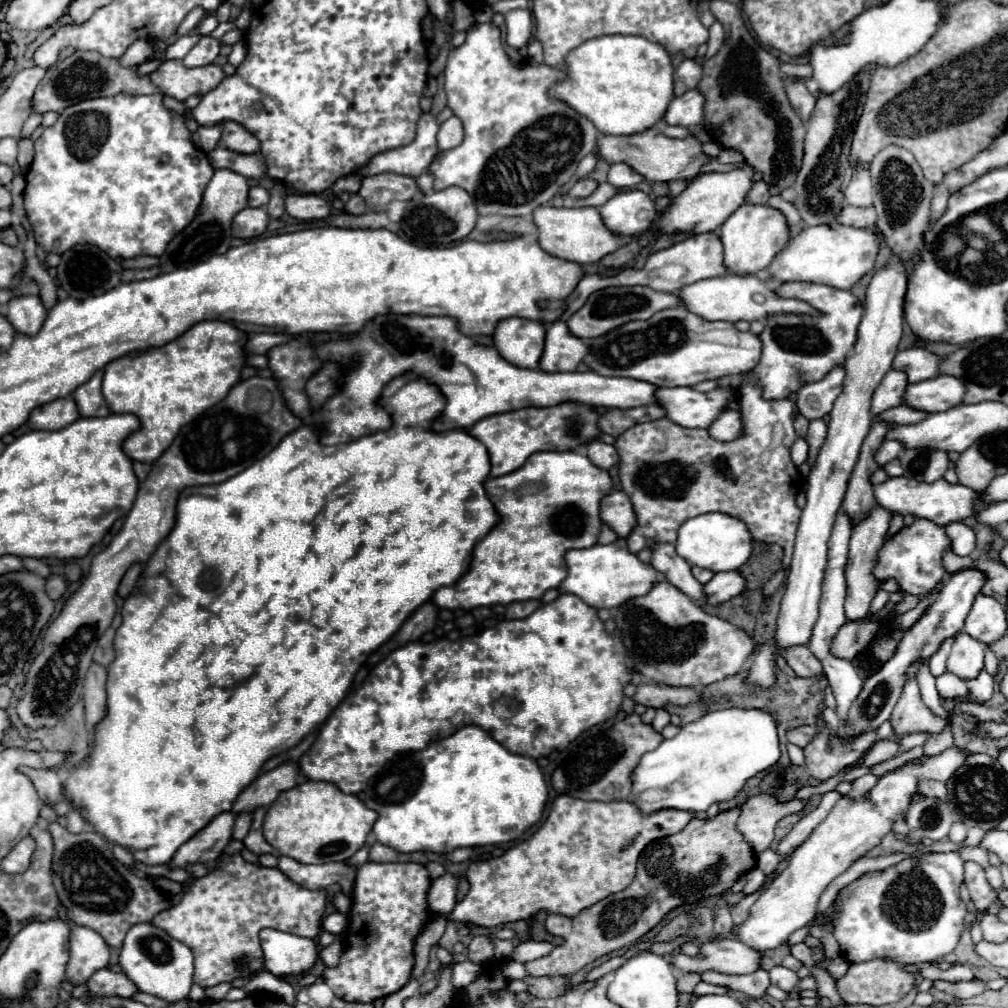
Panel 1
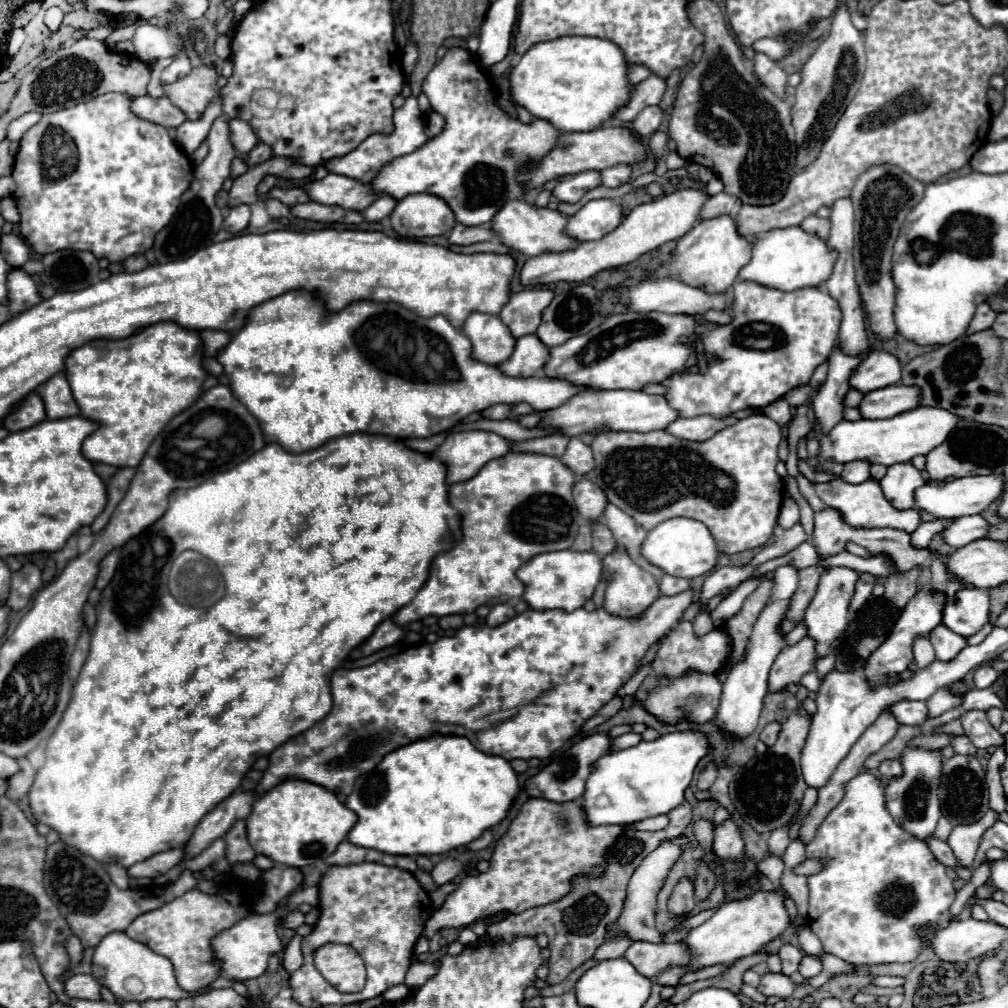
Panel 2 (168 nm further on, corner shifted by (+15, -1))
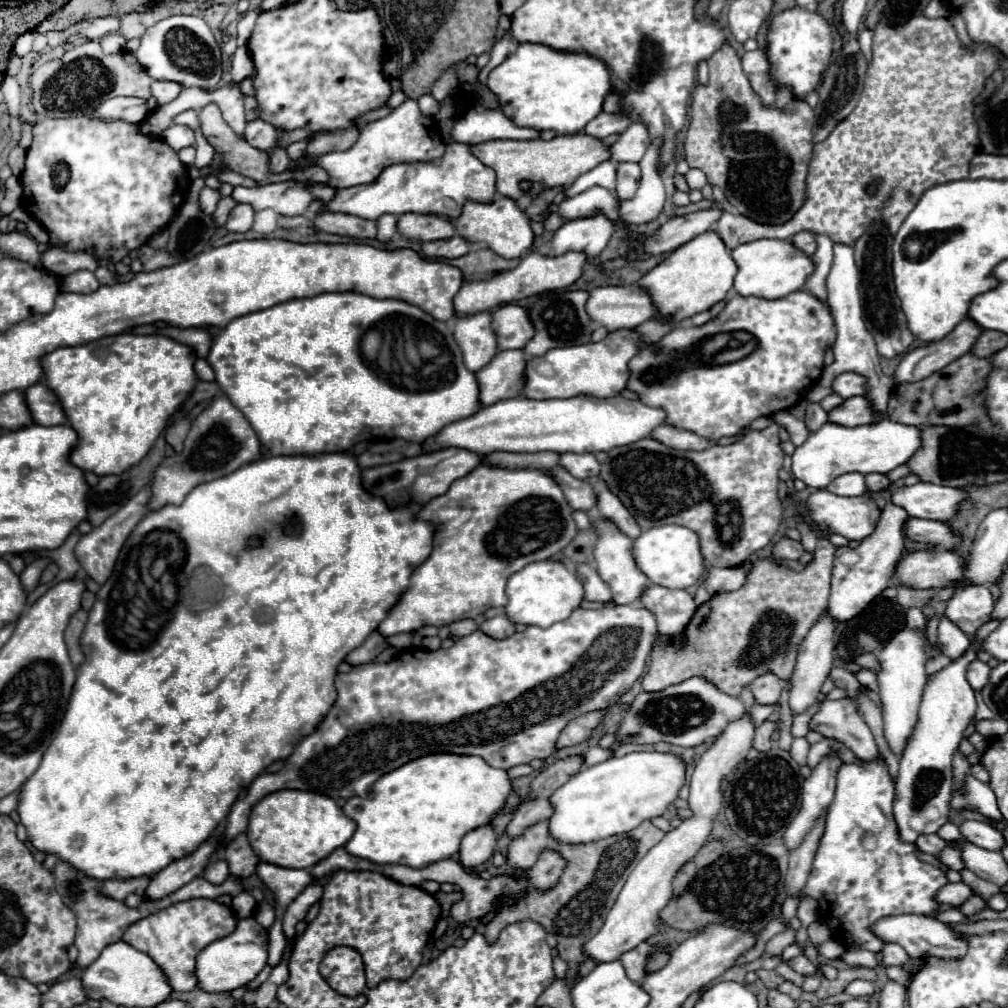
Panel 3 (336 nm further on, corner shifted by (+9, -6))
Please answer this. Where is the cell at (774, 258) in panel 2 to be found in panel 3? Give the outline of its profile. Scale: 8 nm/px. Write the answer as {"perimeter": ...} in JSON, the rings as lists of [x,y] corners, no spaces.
{"perimeter":[[[762,238],[742,244],[732,250],[732,258],[738,264],[734,290],[742,296],[760,296],[770,300],[784,298],[786,294],[802,290],[808,276],[816,268],[808,254],[802,254],[802,250],[798,250],[790,240],[778,240],[778,238]]]}

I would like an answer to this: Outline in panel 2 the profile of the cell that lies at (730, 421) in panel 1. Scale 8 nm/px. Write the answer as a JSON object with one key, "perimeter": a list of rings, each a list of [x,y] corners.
{"perimeter":[[[702,415],[702,417],[692,417],[692,419],[684,419],[678,417],[676,421],[672,421],[672,425],[668,425],[664,431],[684,439],[684,441],[706,441],[710,439],[716,431],[724,429],[734,423],[738,419],[734,417],[726,417],[724,419],[714,419],[710,415]]]}

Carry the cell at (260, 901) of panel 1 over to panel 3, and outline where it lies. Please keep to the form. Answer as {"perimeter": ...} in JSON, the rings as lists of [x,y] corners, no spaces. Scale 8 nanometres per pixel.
{"perimeter":[[[194,898],[194,900],[172,904],[170,908],[164,908],[156,914],[150,914],[148,918],[138,920],[124,932],[122,940],[140,952],[146,952],[164,970],[164,974],[168,976],[168,982],[174,990],[190,992],[198,986],[198,980],[194,978],[196,956],[210,942],[232,934],[236,924],[238,924],[238,920],[236,920],[232,908],[218,904],[216,900]]]}

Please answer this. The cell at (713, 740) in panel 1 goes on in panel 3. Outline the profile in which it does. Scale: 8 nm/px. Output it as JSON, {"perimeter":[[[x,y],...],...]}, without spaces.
{"perimeter":[[[632,752],[596,766],[586,766],[552,794],[554,814],[550,816],[550,834],[560,842],[586,844],[630,832],[646,820],[664,816],[684,784],[686,762],[674,752]]]}

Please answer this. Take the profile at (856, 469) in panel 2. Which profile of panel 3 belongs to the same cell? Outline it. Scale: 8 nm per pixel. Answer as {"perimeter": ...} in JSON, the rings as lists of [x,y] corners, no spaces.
{"perimeter":[[[842,474],[826,490],[838,494],[838,496],[862,496],[866,494],[866,480],[864,474]]]}

